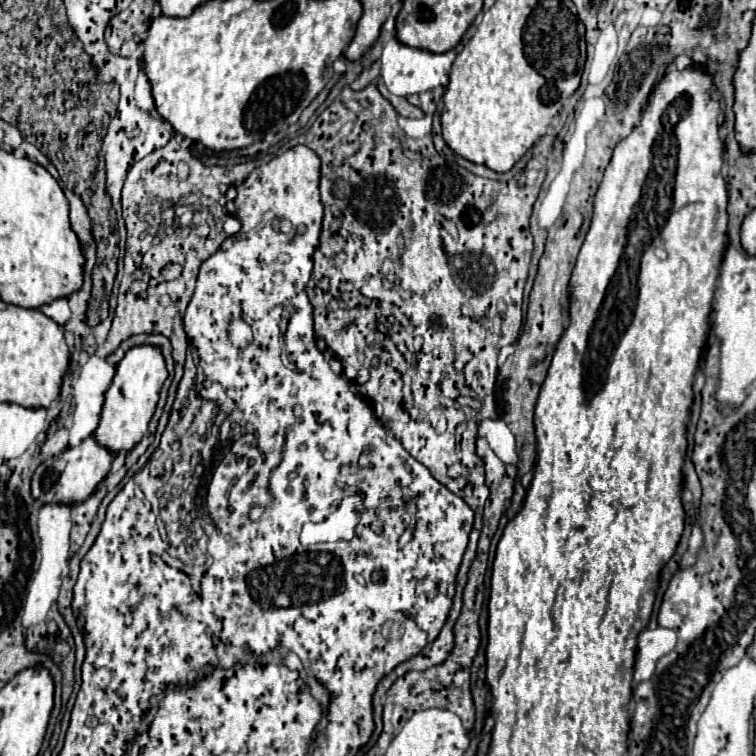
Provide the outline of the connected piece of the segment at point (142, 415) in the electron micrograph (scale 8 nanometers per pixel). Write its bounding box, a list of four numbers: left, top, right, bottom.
[94,346,166,454]

